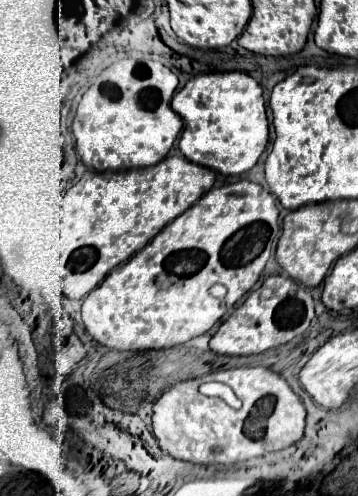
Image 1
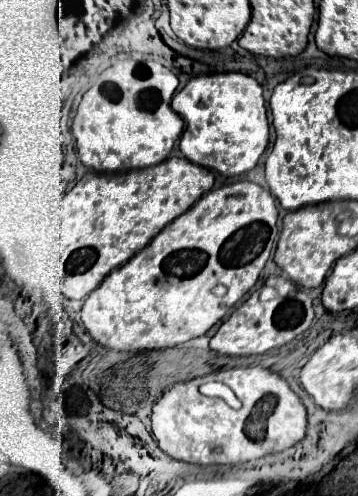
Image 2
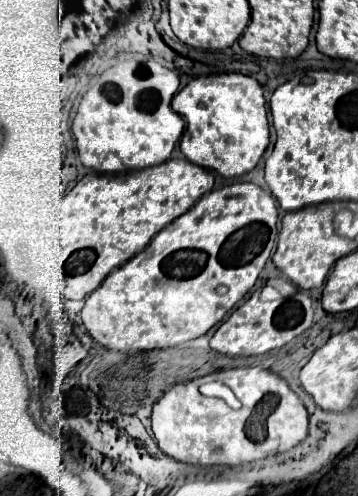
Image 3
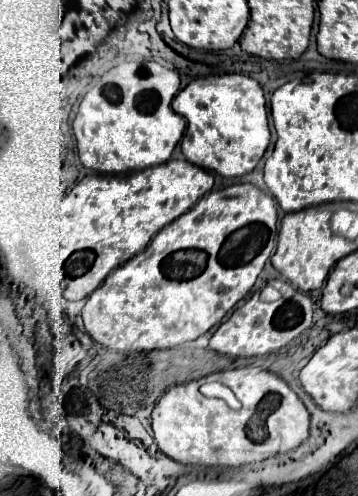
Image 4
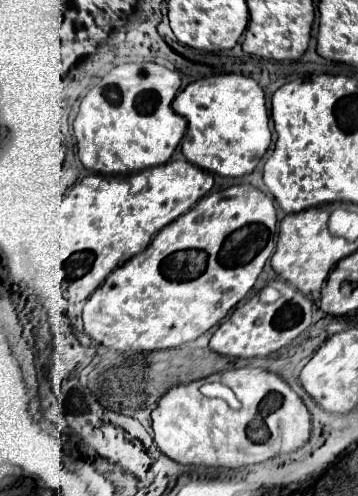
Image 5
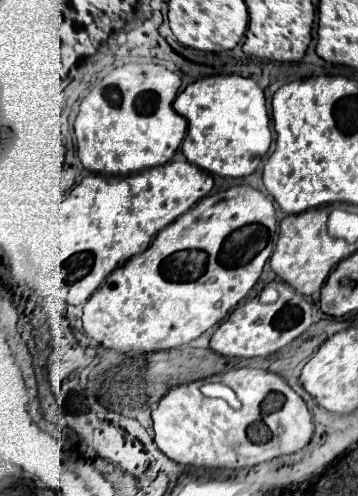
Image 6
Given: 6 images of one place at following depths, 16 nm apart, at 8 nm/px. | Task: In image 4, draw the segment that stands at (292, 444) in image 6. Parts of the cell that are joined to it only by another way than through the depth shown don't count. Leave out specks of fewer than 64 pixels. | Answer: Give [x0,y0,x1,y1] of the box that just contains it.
[152,366,310,466]

